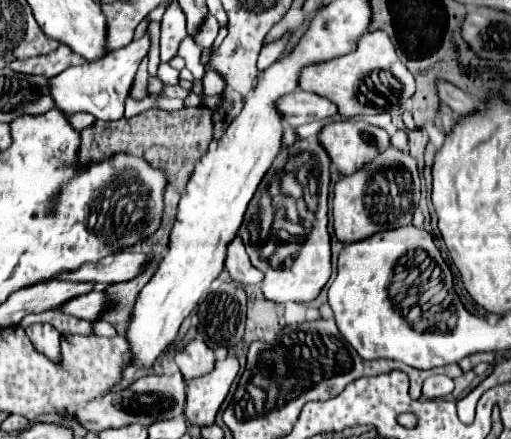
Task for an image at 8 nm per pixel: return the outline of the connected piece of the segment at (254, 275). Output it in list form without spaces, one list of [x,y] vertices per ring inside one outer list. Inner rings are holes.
[[[236,234],[234,240],[228,244],[228,252],[226,252],[226,262],[224,262],[226,270],[230,272],[232,280],[240,282],[240,284],[260,284],[262,282],[262,272],[256,270],[246,254],[244,242],[242,238]]]

